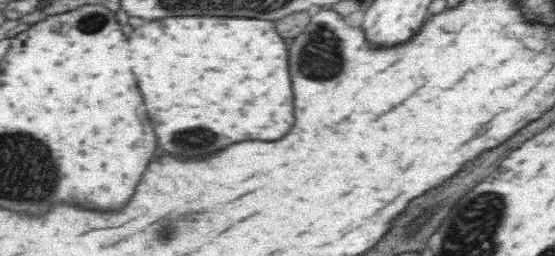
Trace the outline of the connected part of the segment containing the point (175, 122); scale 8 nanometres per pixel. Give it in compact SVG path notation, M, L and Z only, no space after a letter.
M166 17L140 25L128 41L132 51L146 63L138 87L158 137L158 147L166 155L182 155L182 159L208 157L214 149L224 149L238 141L278 141L290 133L294 125L294 109L288 49L272 21L236 17Z

